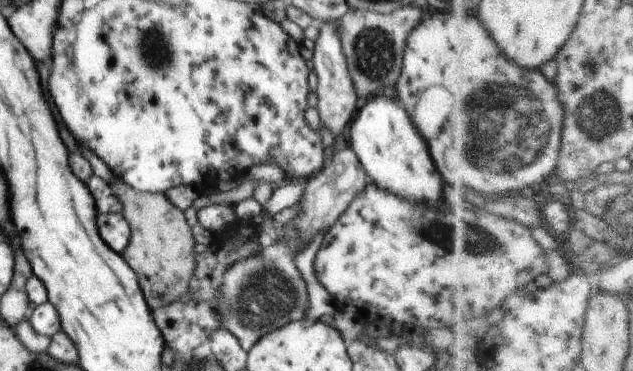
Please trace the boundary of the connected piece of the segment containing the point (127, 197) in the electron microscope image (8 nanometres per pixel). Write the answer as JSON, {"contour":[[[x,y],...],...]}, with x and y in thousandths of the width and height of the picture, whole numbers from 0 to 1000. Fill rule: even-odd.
{"contour":[[[179,474],[172,501],[179,512],[179,523],[185,528],[185,539],[194,550],[191,577],[201,593],[207,625],[205,652],[194,674],[197,685],[193,679],[191,690],[207,717],[207,728],[216,739],[220,771],[237,838],[267,825],[270,814],[283,809],[292,787],[297,787],[299,755],[308,739],[311,682],[308,682],[310,650],[303,631],[303,615],[294,598],[291,571],[275,555],[259,523],[212,512],[185,474]]]}

